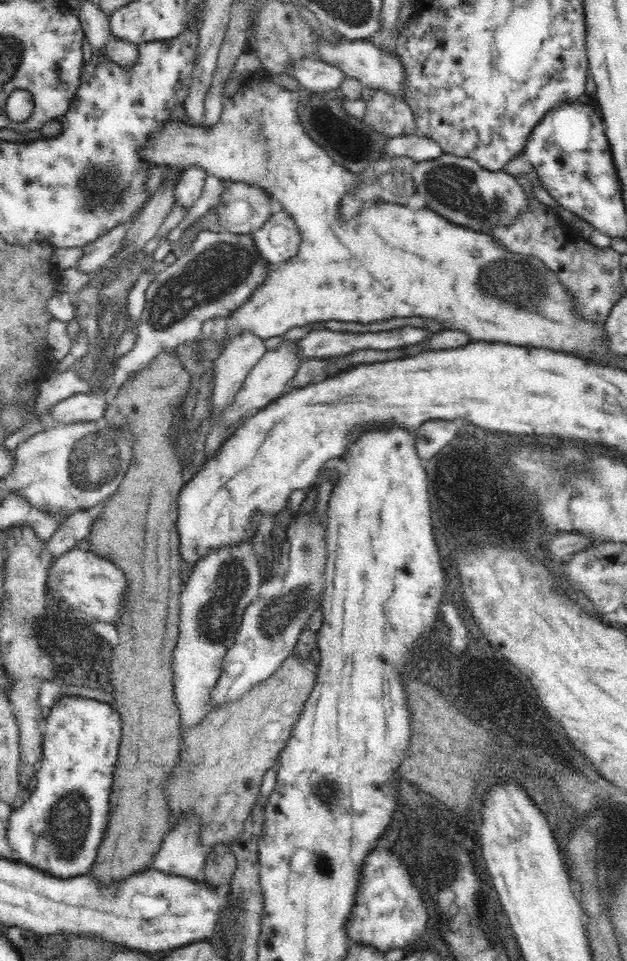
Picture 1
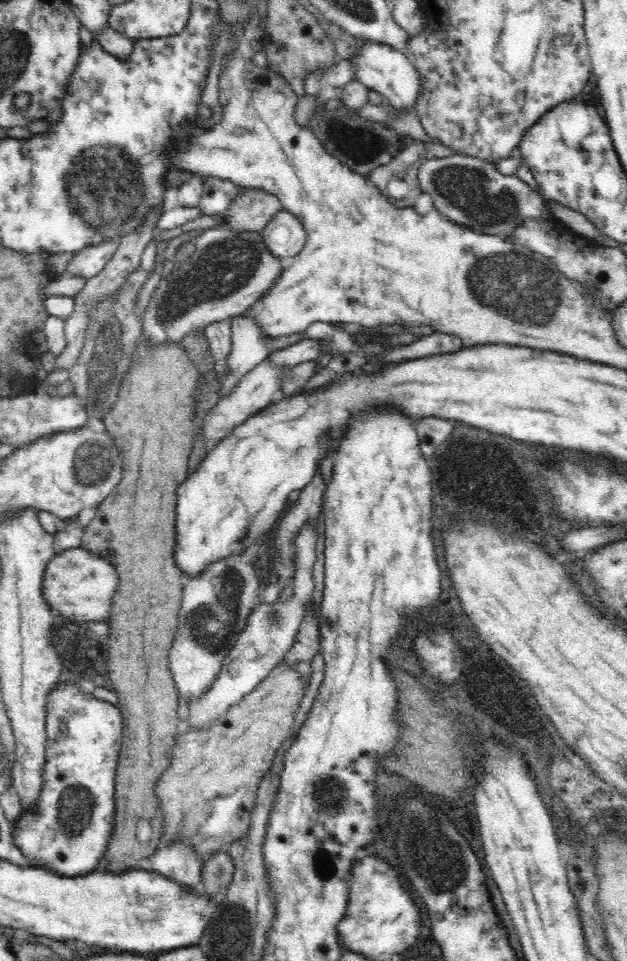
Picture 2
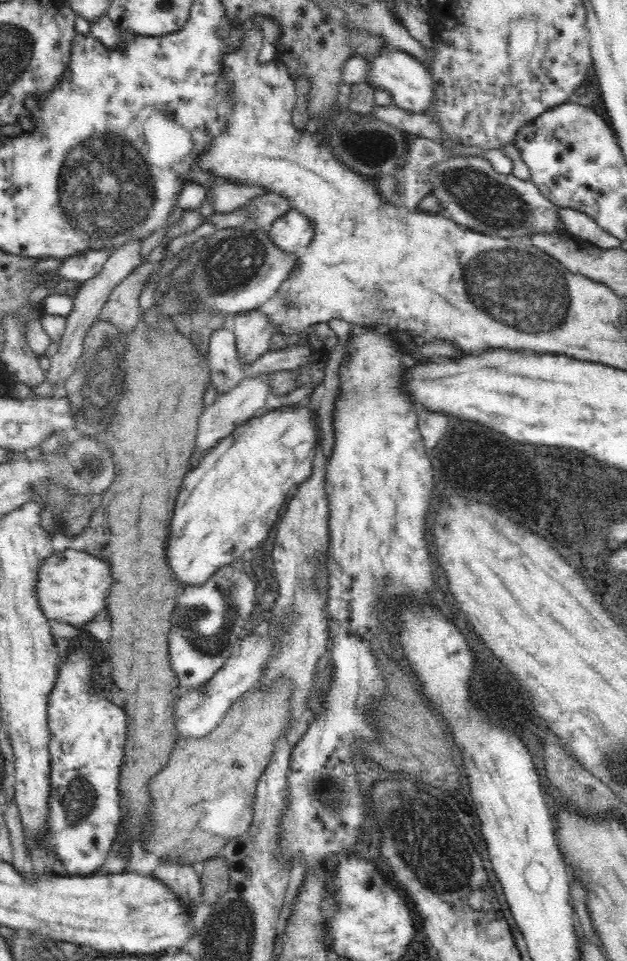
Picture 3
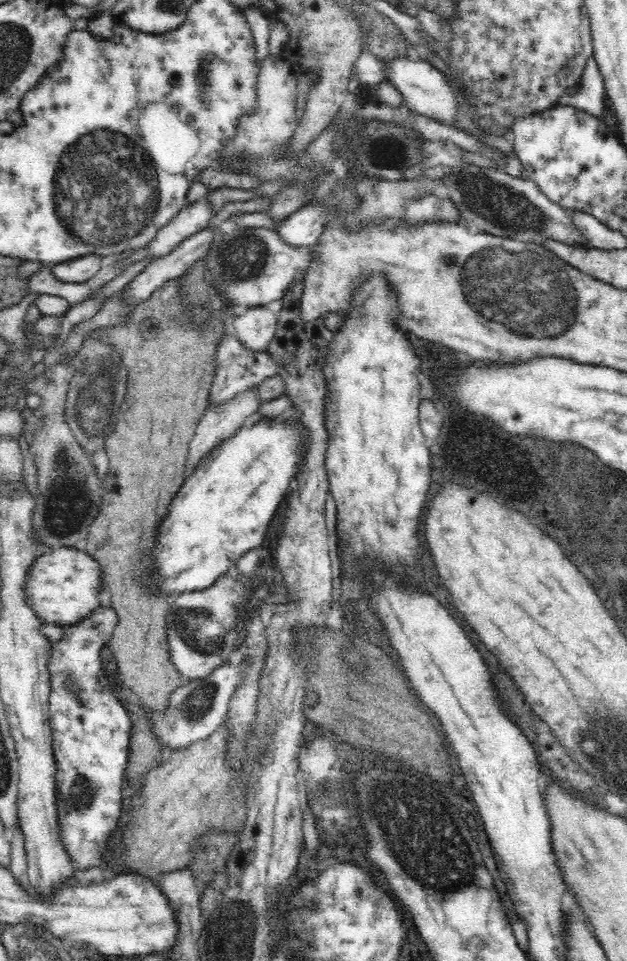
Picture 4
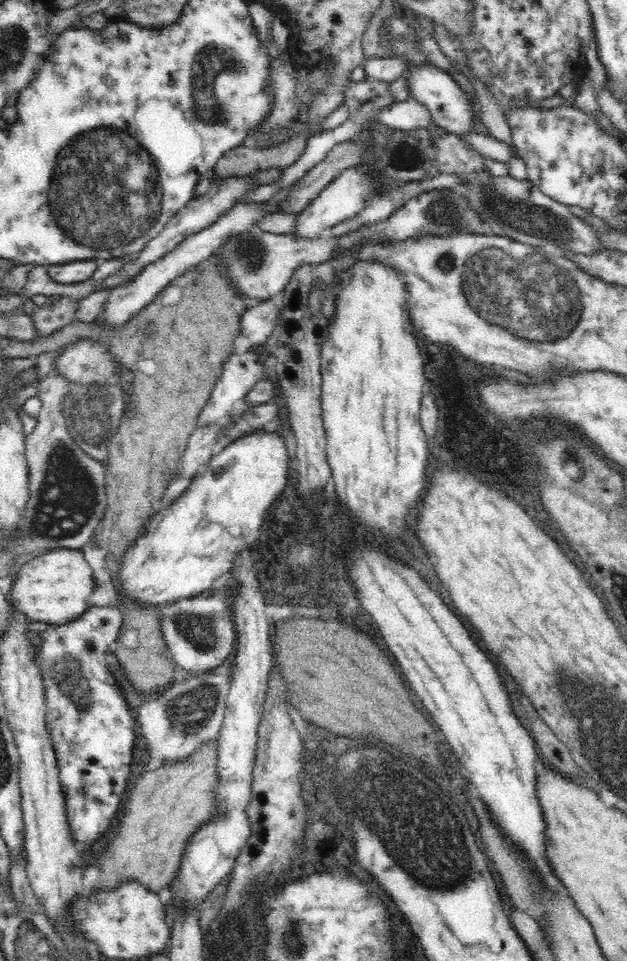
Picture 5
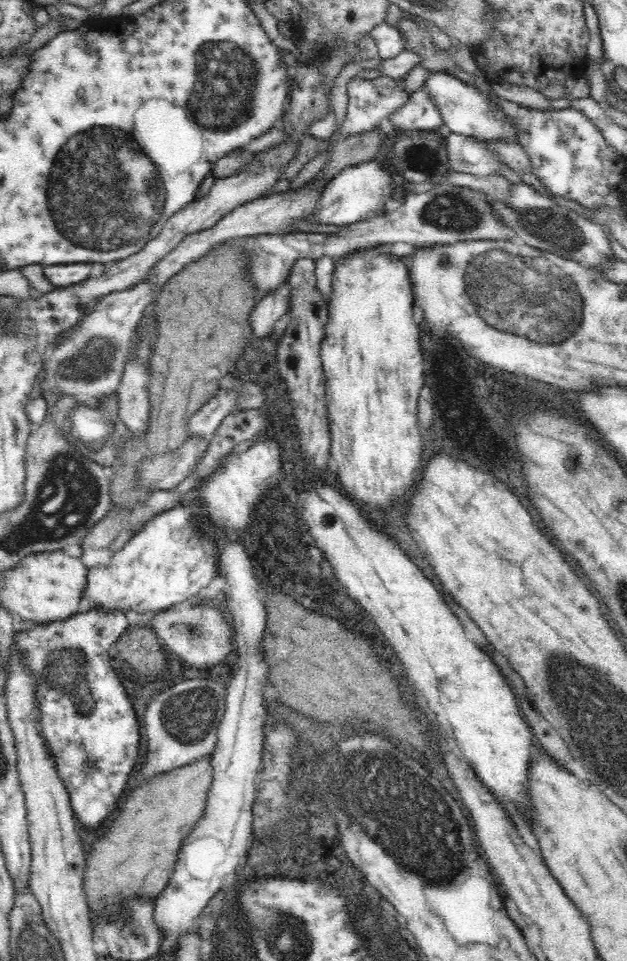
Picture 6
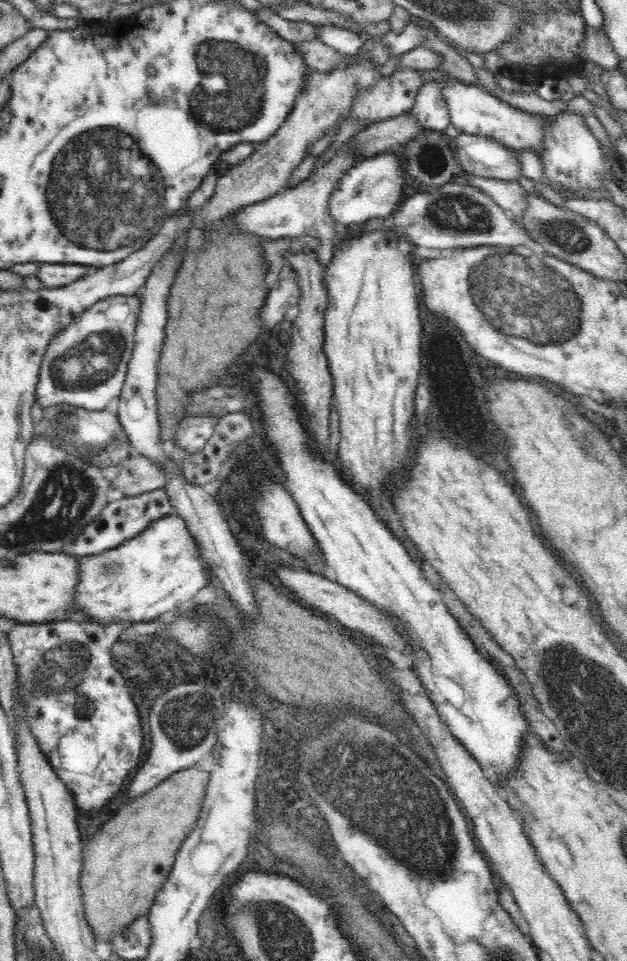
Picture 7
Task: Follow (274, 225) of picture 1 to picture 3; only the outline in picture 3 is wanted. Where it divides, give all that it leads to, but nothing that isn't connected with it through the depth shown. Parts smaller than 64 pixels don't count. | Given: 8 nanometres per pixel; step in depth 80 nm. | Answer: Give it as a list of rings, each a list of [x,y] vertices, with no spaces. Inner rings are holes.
[[[288,209],[272,223],[268,236],[278,248],[298,258],[306,254],[307,246],[313,241],[314,225],[309,216]]]

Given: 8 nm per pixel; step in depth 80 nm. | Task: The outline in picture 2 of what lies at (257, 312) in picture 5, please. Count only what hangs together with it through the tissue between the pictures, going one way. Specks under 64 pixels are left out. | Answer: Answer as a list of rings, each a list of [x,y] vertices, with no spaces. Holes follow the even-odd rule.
[[[234,316],[231,321],[231,349],[227,375],[219,383],[221,396],[228,396],[247,372],[273,352],[271,337],[266,336],[253,316]]]

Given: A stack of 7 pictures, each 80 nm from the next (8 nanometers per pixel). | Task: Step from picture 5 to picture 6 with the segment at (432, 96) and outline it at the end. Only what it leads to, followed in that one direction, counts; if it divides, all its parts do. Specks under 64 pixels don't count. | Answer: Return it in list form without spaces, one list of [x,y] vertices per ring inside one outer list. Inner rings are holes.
[[[429,72],[425,87],[434,97],[437,106],[440,107],[445,125],[452,133],[474,136],[493,143],[502,140],[502,142],[521,144],[524,141],[522,138],[526,134],[526,128],[522,127],[522,123],[518,123],[518,119],[514,119],[514,114],[509,114],[509,111],[505,110],[500,99],[494,99],[494,97],[492,99],[492,97],[482,94],[476,84],[468,85],[451,74]]]

